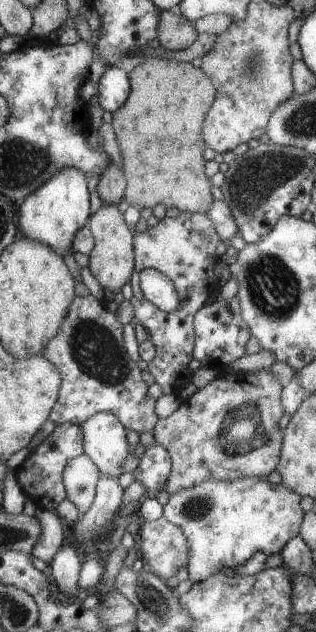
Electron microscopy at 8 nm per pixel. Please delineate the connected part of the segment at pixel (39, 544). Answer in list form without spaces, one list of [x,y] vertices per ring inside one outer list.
[[[37,508],[34,517],[39,522],[41,533],[39,539],[34,543],[31,555],[50,564],[56,551],[61,547],[62,524],[60,517],[54,511]]]

